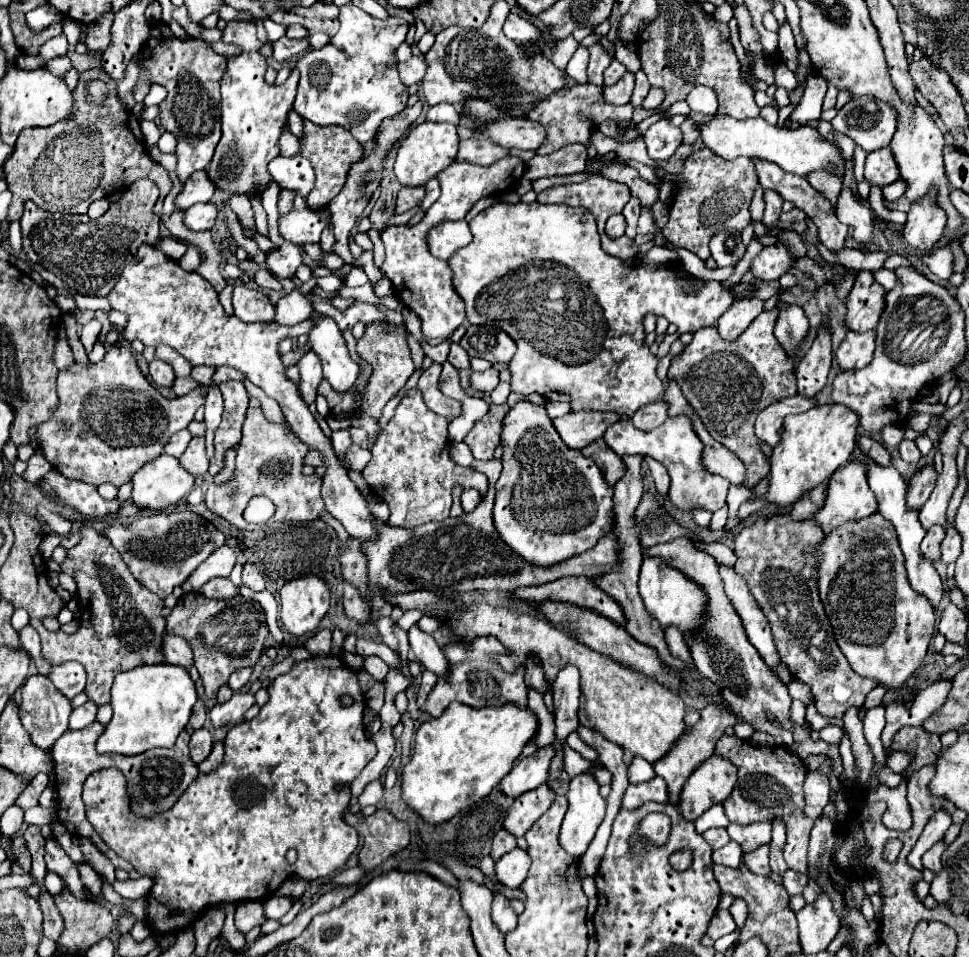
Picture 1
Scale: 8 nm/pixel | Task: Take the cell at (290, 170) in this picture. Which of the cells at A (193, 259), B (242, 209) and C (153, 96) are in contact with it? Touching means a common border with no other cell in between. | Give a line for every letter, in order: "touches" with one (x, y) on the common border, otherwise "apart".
A: apart
B: apart
C: apart

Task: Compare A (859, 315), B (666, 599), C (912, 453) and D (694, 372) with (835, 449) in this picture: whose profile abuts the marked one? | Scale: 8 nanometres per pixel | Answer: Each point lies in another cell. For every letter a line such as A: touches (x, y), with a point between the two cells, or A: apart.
A: apart
B: apart
C: apart
D: touches (769, 465)

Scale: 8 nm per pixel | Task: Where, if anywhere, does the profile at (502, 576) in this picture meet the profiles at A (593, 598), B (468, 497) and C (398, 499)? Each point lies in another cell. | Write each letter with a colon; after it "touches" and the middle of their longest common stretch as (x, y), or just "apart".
A: touches (570, 576)
B: touches (475, 507)
C: touches (417, 526)

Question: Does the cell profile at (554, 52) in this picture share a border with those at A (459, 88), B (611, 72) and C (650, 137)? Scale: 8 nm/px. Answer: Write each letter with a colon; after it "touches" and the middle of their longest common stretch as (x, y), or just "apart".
A: touches (553, 61)
B: apart
C: apart

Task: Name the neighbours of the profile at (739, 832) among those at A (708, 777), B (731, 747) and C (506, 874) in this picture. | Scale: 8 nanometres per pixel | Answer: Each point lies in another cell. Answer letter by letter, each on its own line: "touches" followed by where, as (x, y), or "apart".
A: apart
B: touches (750, 823)
C: apart

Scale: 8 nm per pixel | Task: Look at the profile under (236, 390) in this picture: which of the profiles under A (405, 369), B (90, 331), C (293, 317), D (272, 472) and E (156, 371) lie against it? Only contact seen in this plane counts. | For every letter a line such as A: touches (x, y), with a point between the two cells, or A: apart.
A: apart
B: apart
C: apart
D: touches (244, 421)
E: apart

